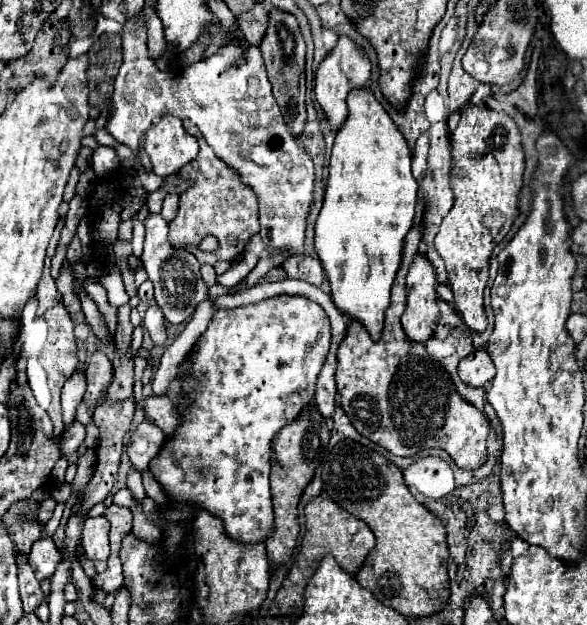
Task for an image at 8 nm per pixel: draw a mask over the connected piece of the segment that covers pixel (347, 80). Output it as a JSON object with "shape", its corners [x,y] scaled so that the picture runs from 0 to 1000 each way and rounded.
{"shape":[[[579,59],[572,78],[562,88],[555,88],[555,94],[545,101],[545,107],[538,114],[538,139],[535,139],[538,162],[545,165],[566,210],[576,210],[586,200],[589,187],[593,187],[593,171],[589,171],[593,149],[600,142],[620,142],[627,126],[630,126],[630,98],[627,98],[627,91],[593,59]]]}

